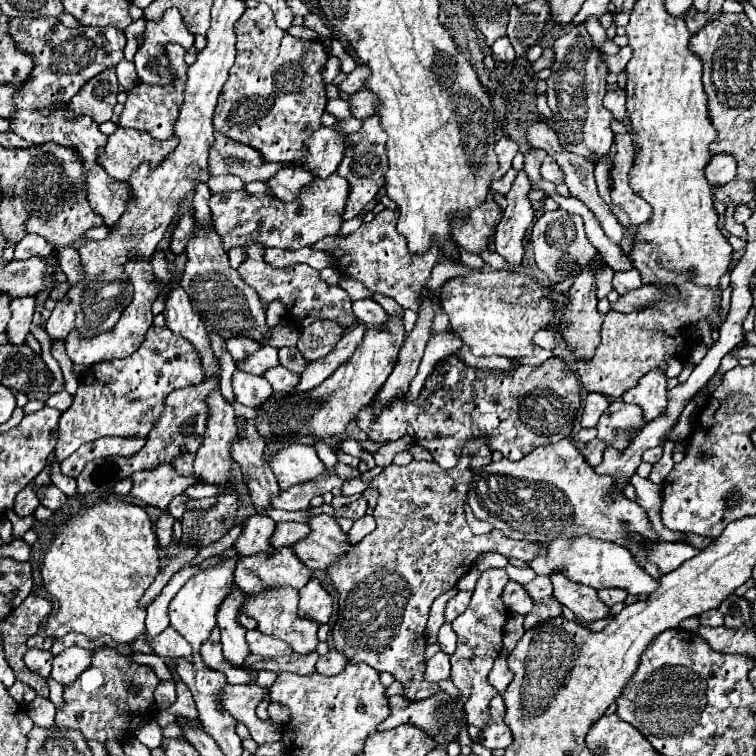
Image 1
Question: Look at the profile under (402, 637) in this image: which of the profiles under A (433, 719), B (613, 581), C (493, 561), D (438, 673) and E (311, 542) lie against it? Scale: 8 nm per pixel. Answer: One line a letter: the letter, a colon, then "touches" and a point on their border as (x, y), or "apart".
A: touches (421, 699)
B: touches (538, 554)
C: touches (492, 551)
D: touches (423, 676)
E: touches (339, 559)

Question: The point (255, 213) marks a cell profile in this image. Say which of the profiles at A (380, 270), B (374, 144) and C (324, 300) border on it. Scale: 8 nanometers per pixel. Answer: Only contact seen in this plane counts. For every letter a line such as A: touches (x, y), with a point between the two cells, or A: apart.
A: touches (322, 238)
B: touches (348, 193)
C: touches (256, 243)

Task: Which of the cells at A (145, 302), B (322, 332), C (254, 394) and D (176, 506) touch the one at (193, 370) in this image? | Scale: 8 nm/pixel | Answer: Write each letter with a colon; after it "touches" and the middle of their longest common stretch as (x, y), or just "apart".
A: touches (123, 357)
B: apart
C: apart
D: apart

